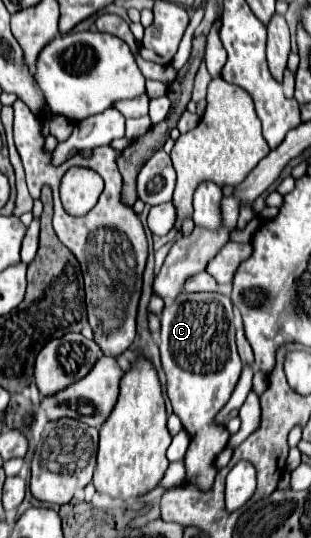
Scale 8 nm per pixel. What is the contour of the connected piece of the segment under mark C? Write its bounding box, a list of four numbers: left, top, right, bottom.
[159,293,243,491]

